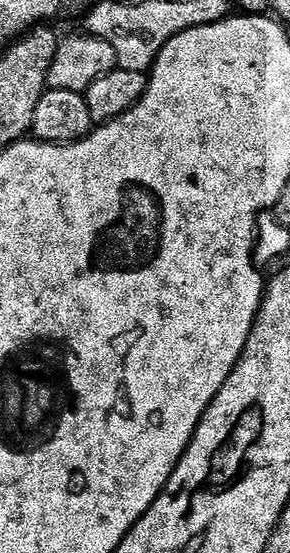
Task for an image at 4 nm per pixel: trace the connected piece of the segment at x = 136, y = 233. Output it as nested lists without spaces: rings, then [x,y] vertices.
[[[125,181],[121,185],[121,197],[117,200],[117,213],[113,213],[113,221],[109,225],[101,225],[97,229],[97,237],[93,237],[93,246],[89,248],[89,269],[93,277],[130,277],[154,269],[165,257],[167,251],[167,230],[165,229],[165,197],[153,189],[153,185],[145,185],[145,181]]]

